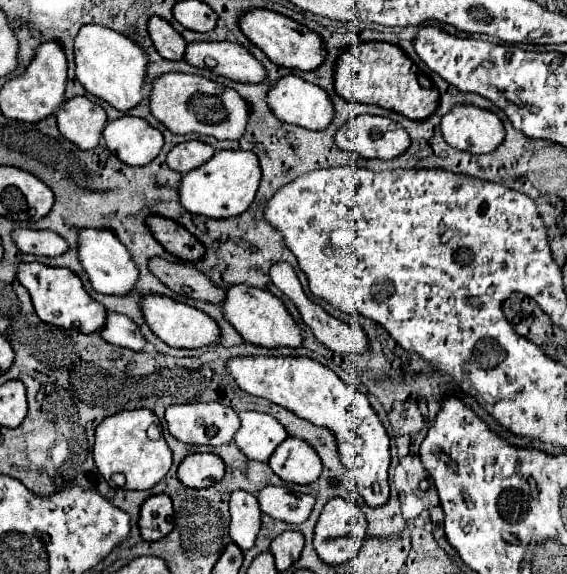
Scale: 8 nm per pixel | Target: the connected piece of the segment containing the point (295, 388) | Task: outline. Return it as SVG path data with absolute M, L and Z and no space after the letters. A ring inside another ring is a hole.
M233 358L227 362L227 368L243 392L267 398L295 412L299 418L331 430L339 448L341 462L355 478L367 506L379 508L387 504L391 490L387 480L391 464L389 436L365 394L349 388L333 370L321 366L311 358Z

